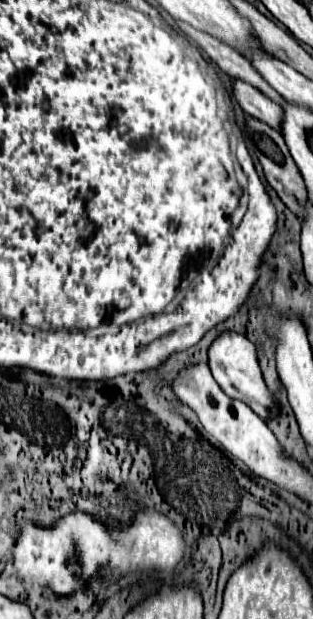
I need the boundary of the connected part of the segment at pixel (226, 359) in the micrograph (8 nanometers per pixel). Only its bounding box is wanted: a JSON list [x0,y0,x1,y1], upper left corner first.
[209,331,275,419]

